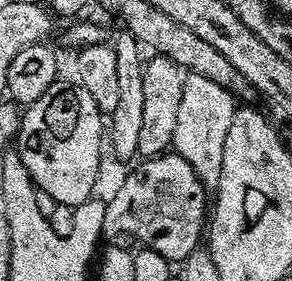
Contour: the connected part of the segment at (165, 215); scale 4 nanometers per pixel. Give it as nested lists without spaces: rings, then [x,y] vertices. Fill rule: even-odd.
[[[168,152],[165,156],[143,163],[139,170],[143,174],[154,176],[157,180],[157,193],[154,194],[154,180],[149,178],[145,182],[147,187],[143,186],[139,191],[132,192],[131,202],[135,206],[129,204],[120,208],[114,202],[108,203],[102,229],[108,233],[111,231],[117,234],[123,232],[134,234],[141,240],[142,245],[168,258],[181,254],[194,255],[200,247],[199,240],[202,234],[204,237],[209,214],[209,196],[207,200],[200,173],[174,152]],[[141,195],[144,198],[144,205],[139,207],[137,205],[141,202]]]

